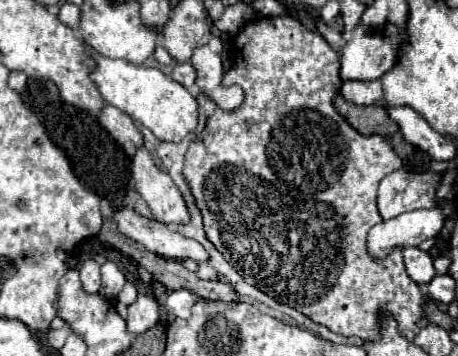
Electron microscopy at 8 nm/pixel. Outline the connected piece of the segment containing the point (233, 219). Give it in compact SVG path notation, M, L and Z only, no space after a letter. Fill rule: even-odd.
M287 16L287 18L261 18L257 22L249 22L241 28L241 32L235 38L235 66L223 76L223 84L225 86L241 86L245 100L241 104L241 108L235 108L233 112L225 112L221 108L215 108L213 116L207 120L207 126L203 130L201 136L197 136L191 144L189 144L189 152L185 156L185 168L183 168L183 176L191 188L191 194L195 198L195 204L203 216L203 228L205 228L205 236L207 240L223 254L223 258L243 276L243 280L251 286L255 286L257 290L265 292L267 296L275 298L281 304L287 304L295 310L299 310L301 314L305 314L307 318L311 318L313 322L329 328L331 332L337 332L341 336L357 336L361 340L377 340L379 338L379 312L389 310L395 320L399 322L399 330L403 336L407 338L415 338L419 334L417 322L419 318L425 316L425 304L431 302L431 298L427 294L421 292L419 284L415 284L407 272L405 272L405 264L403 264L403 248L393 248L393 252L389 252L387 258L377 260L373 256L369 256L367 250L367 234L369 228L373 228L373 224L381 224L381 214L377 210L375 204L375 194L377 194L377 186L379 182L393 170L399 170L403 166L401 158L393 152L393 148L389 146L389 142L383 136L363 136L359 134L333 106L333 98L339 94L341 88L341 78L339 78L340 61L339 54L325 42L325 38L319 32L313 32L309 28L305 28L299 20ZM255 230L259 232L257 238L253 240L251 236L255 234Z

